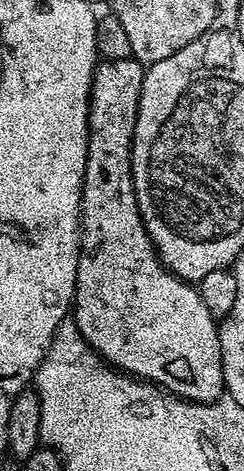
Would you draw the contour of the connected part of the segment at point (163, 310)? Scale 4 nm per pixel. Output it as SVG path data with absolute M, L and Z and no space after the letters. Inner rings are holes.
M133 58L124 60L108 60L103 59L98 67L94 70L94 81L90 87L90 137L88 138L88 158L86 159L86 169L84 170L84 186L82 187L82 219L80 221L80 251L78 254L78 269L76 270L76 290L74 291L74 303L72 305L72 323L78 328L78 332L90 345L94 347L95 352L106 361L107 364L118 369L119 372L125 372L128 376L136 376L140 380L149 380L152 384L157 384L158 387L166 389L173 396L179 396L182 400L190 400L194 404L211 404L212 401L219 399L223 395L224 387L221 372L221 346L220 338L218 337L219 321L208 310L208 306L204 306L204 298L200 298L197 287L193 283L181 280L176 274L172 274L162 265L162 260L158 256L157 250L154 249L154 244L150 240L148 230L142 221L140 214L140 206L136 202L136 190L134 189L134 179L132 178L132 154L130 147L134 145L134 131L136 130L136 114L140 106L140 94L142 93L142 78L144 75L143 65L139 64Z

